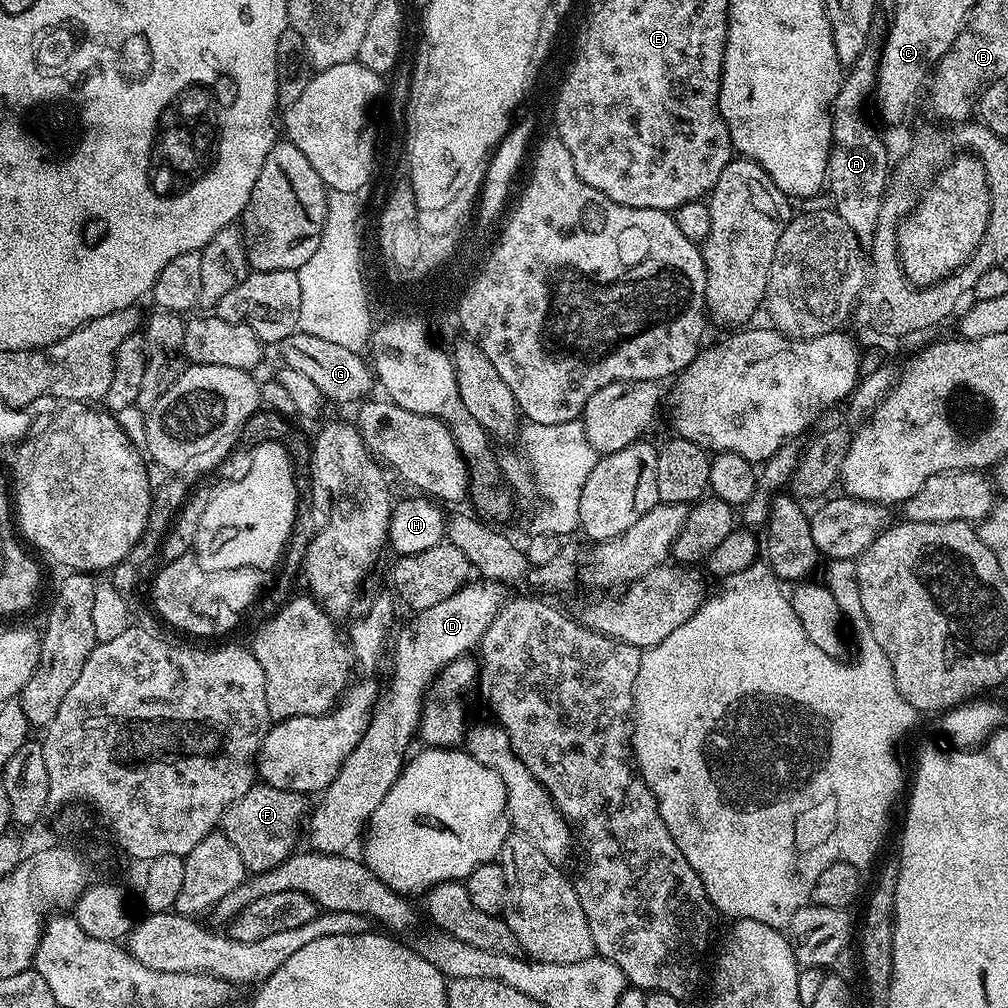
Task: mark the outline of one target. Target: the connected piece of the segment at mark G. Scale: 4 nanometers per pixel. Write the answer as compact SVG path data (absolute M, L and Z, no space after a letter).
M297 330L280 340L278 351L284 359L283 367L299 370L306 378L311 378L325 401L337 400L340 404L355 405L371 393L368 391L371 390L372 384L374 388L374 373L369 361L361 353L338 346L337 343L326 342L323 338Z

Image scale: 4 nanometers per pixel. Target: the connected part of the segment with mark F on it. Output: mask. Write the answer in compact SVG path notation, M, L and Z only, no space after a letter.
M256 782L250 790L246 790L246 794L242 794L242 798L238 798L238 802L225 810L219 827L230 845L238 850L249 873L270 870L292 855L297 847L296 831L299 828L301 831L310 808L310 804L304 800L307 800L305 793L278 790L263 782Z

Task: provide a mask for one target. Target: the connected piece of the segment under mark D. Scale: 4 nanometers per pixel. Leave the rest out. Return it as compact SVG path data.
M486 579L479 583L463 584L450 598L413 613L401 630L394 646L390 682L379 693L358 746L344 760L334 782L319 795L320 802L309 815L306 832L308 828L309 847L313 851L332 855L347 853L348 848L359 841L369 817L400 776L406 763L404 753L412 738L417 737L424 697L432 680L445 665L471 653L479 645L496 611L506 603L505 585Z

